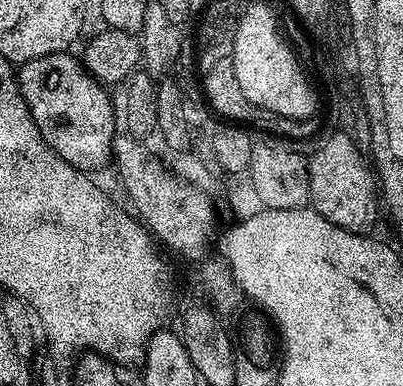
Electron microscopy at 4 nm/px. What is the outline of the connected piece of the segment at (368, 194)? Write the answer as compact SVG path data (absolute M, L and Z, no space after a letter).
M336 136L323 148L323 152L314 149L310 153L307 169L309 170L309 190L311 191L310 207L333 222L333 226L341 226L347 232L367 234L379 220L381 208L375 203L375 192L371 192L371 176L367 176L367 168L363 168L363 160L359 160L359 152Z

